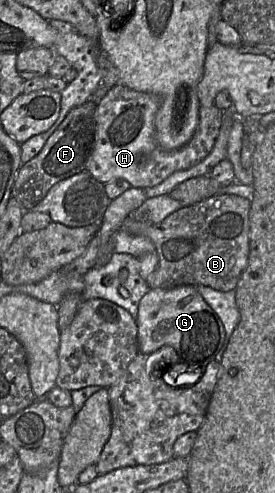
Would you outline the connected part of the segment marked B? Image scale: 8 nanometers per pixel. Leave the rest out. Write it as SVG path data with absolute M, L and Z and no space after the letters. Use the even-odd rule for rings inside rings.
M215 195L191 206L180 208L168 215L161 223L153 224L143 218L128 216L121 229L134 236L149 238L155 245L158 265L146 281L151 289L171 289L178 286L207 286L221 292L237 287L249 257L250 200L237 195Z

